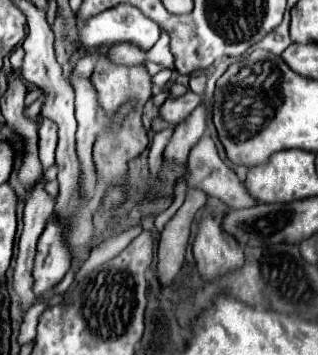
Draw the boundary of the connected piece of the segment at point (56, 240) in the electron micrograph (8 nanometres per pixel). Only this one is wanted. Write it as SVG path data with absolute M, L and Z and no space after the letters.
M53 217L37 243L33 265L33 293L39 299L45 291L53 289L69 271L69 253L63 241L63 225Z

